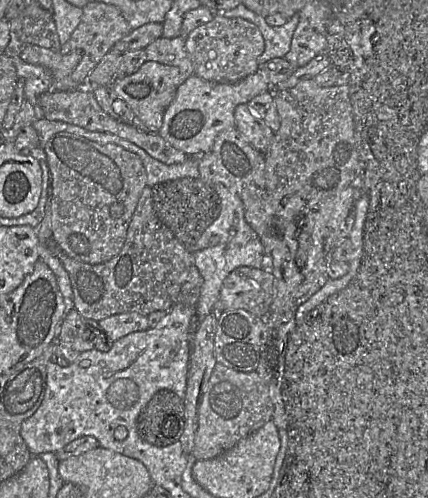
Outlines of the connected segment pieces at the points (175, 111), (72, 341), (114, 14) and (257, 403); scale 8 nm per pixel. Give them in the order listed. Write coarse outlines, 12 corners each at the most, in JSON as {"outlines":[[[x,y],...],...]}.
{"outlines":[[[260,70],[236,83],[192,74],[158,134],[199,157],[235,127],[234,109],[270,91]],[[73,300],[57,343],[79,352],[94,348],[93,335]],[[94,1],[59,49],[82,59],[79,84],[132,31],[121,10]],[[217,362],[192,454],[220,456],[272,420],[256,371]]]}

